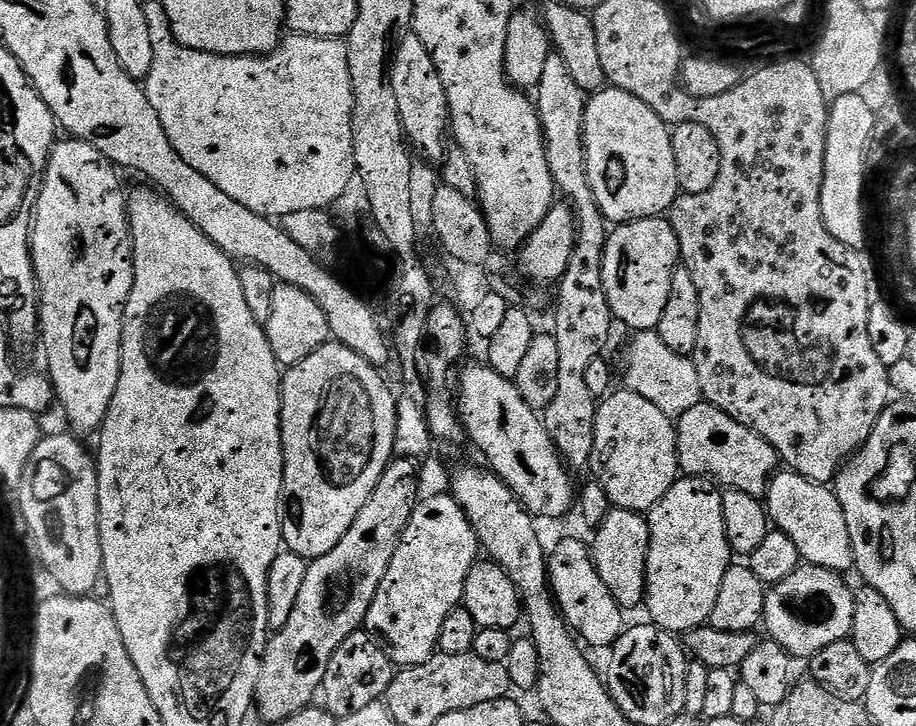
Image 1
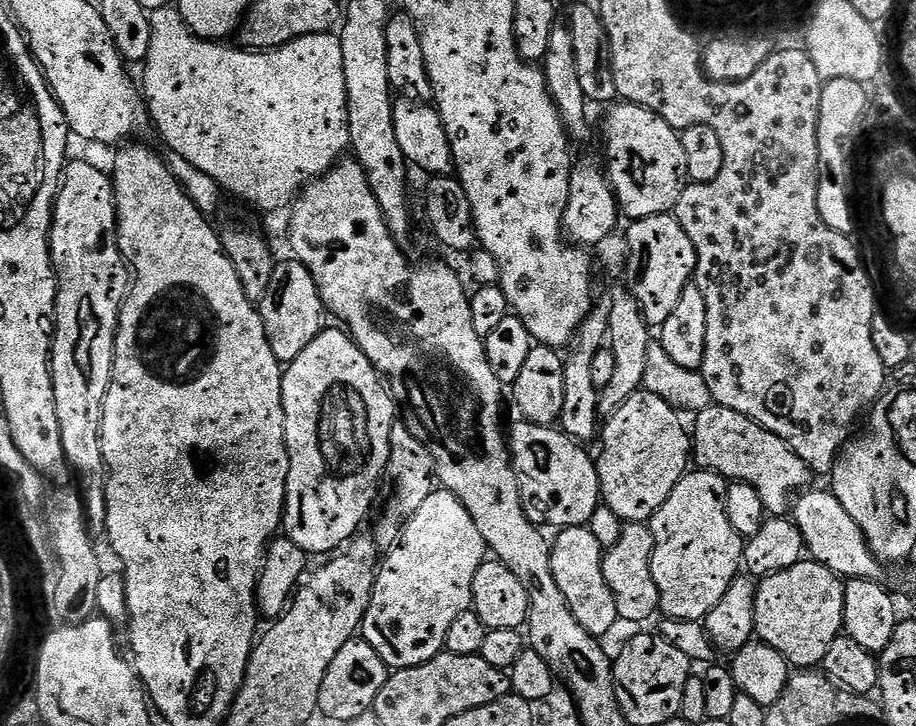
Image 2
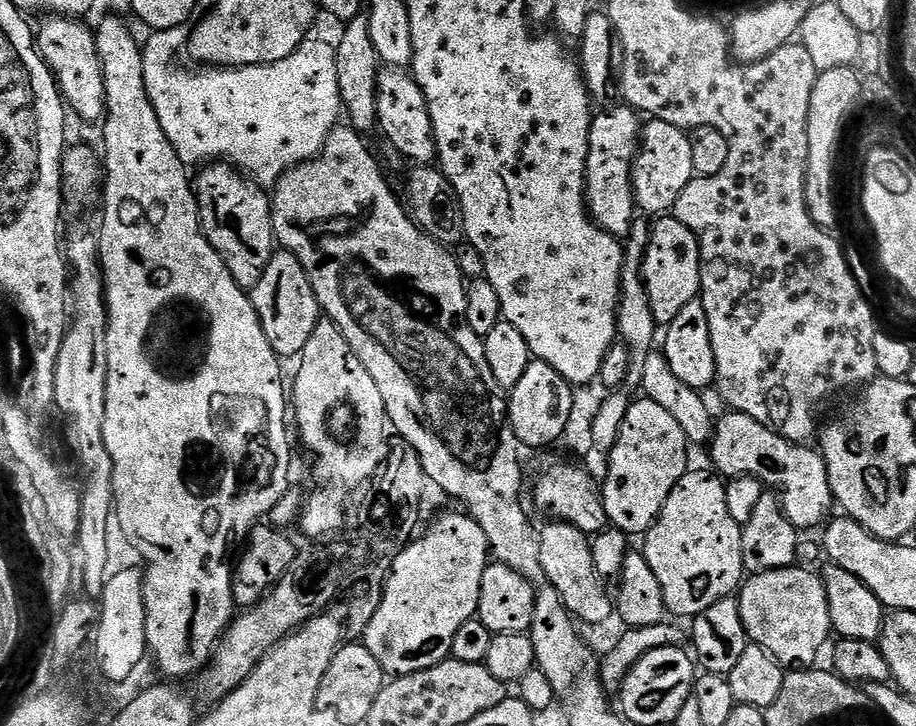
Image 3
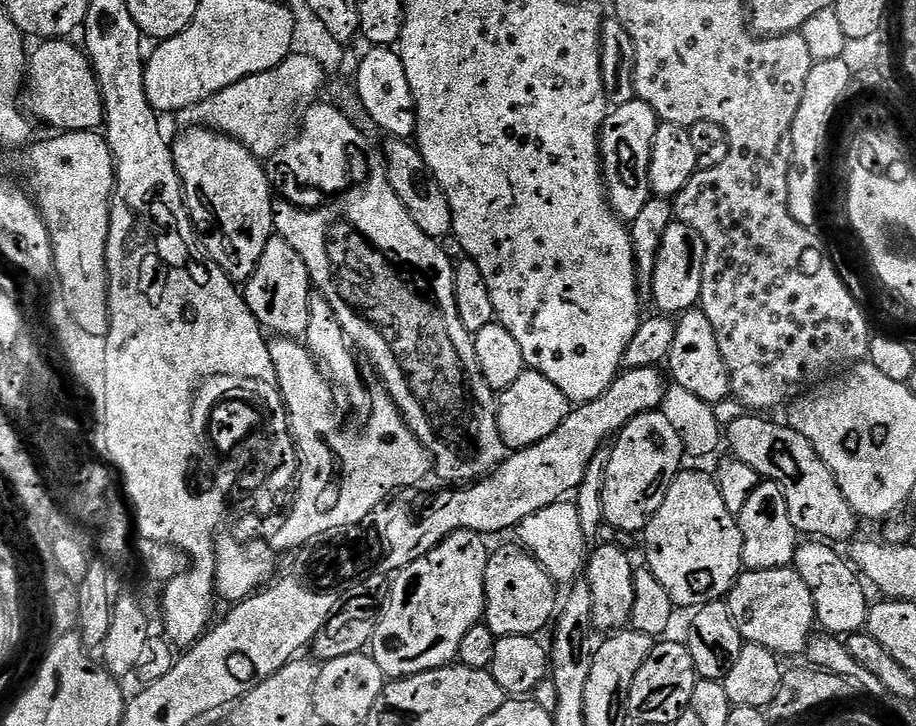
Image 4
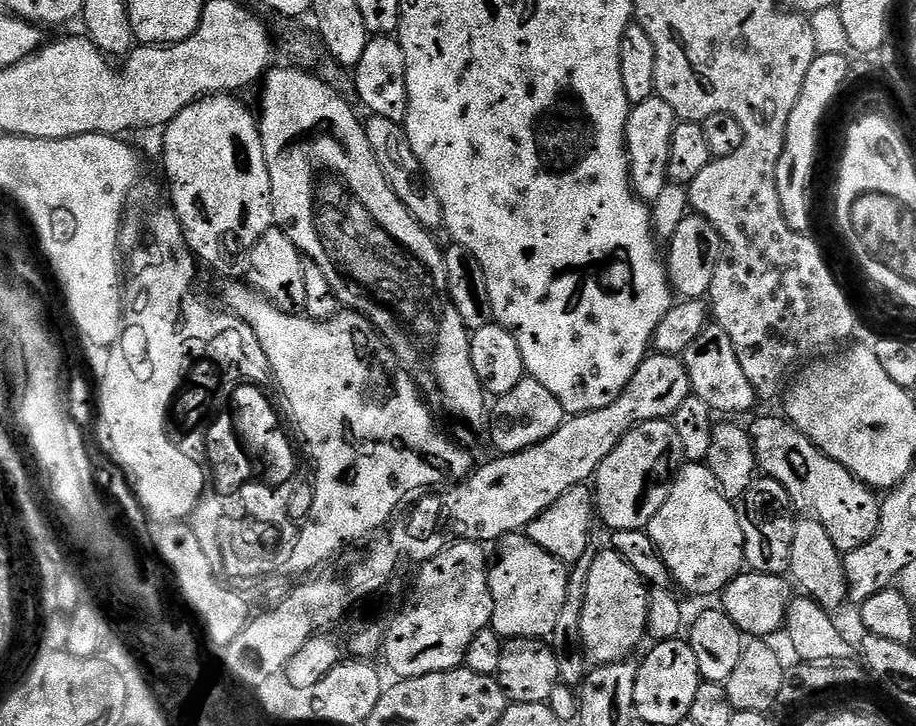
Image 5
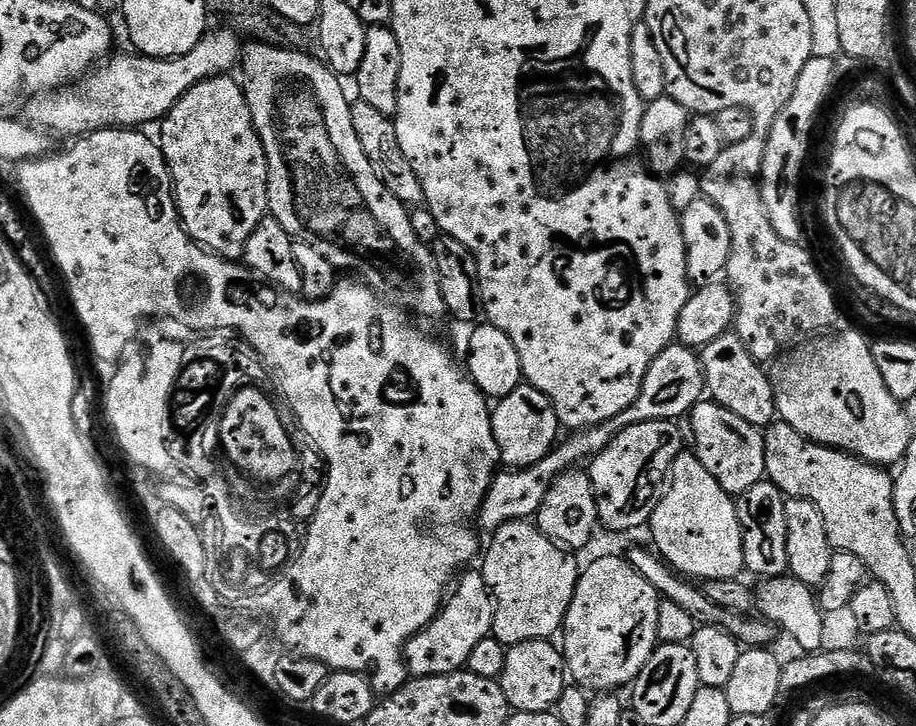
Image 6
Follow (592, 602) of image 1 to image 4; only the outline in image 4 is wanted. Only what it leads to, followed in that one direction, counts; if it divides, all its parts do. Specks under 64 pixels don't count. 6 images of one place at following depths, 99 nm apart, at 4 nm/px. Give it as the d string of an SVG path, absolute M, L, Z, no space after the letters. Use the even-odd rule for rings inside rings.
M571 499L559 500L557 504L546 506L546 510L538 510L538 514L530 514L530 518L516 525L514 535L521 540L517 541L524 551L529 552L552 575L557 585L571 585L581 579L590 555L590 540L583 532L582 518Z

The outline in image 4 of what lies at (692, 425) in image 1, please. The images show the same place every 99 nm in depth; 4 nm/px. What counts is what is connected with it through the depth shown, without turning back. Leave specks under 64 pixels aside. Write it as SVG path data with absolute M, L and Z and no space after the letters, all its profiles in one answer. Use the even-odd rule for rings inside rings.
M749 414L727 425L726 444L732 447L731 455L753 468L763 479L773 480L782 489L790 510L790 522L794 522L797 533L804 535L805 532L805 537L819 538L824 542L851 541L857 535L858 517L826 462L822 462L814 446L802 438L802 434L795 432L787 423L775 424L768 419L772 418Z

